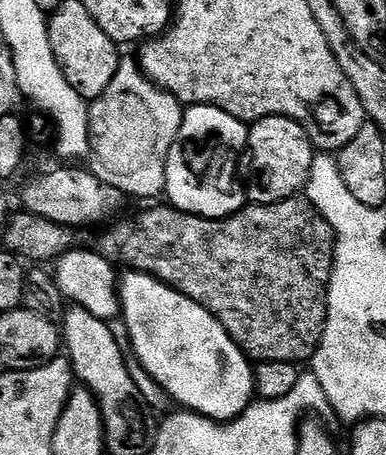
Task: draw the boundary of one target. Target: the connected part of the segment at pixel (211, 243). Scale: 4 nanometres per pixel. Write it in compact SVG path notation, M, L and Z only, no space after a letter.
M304 198L283 200L281 204L249 203L247 206L239 208L234 215L221 220L211 220L210 218L195 216L189 212L180 212L177 208L171 206L163 207L152 208L149 212L140 212L133 220L126 220L122 224L113 223L108 226L113 226L113 228L105 227L103 229L105 232L100 236L100 245L98 245L100 255L105 256L108 263L113 266L121 264L121 269L145 272L147 276L152 276L164 284L169 284L174 291L180 292L194 302L198 302L228 331L228 337L244 351L245 356L253 361L290 363L297 366L303 365L303 360L304 363L311 361L324 333L324 319L328 316L328 281L332 279L333 253L330 251L330 228L324 225L326 223L325 217L319 216L316 208Z

